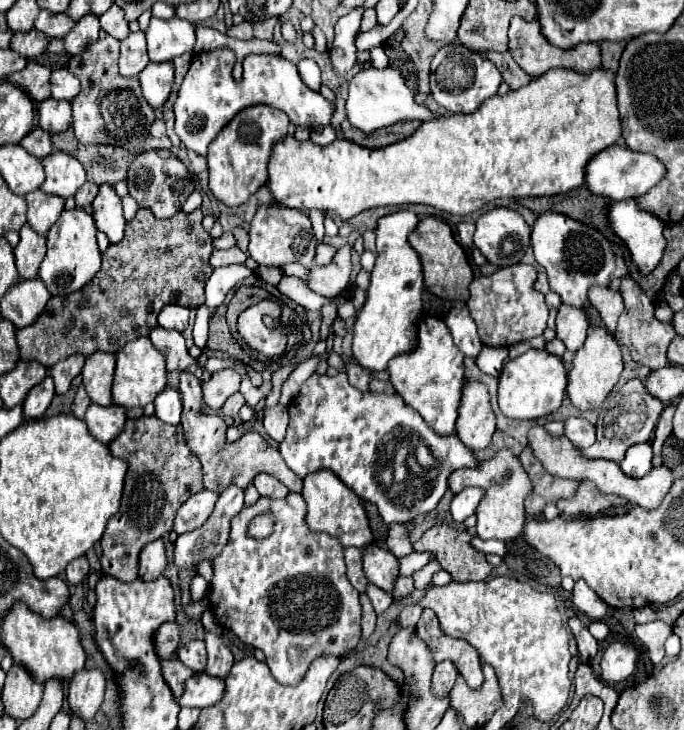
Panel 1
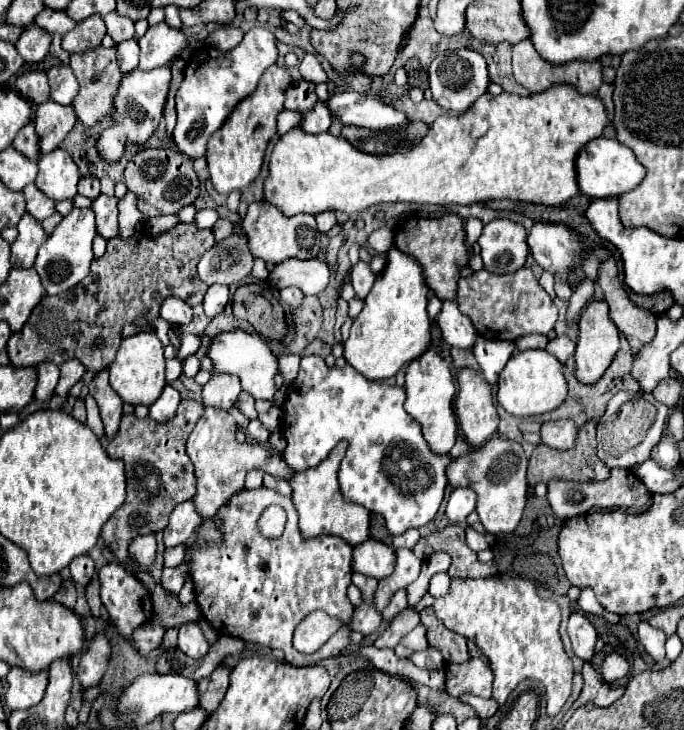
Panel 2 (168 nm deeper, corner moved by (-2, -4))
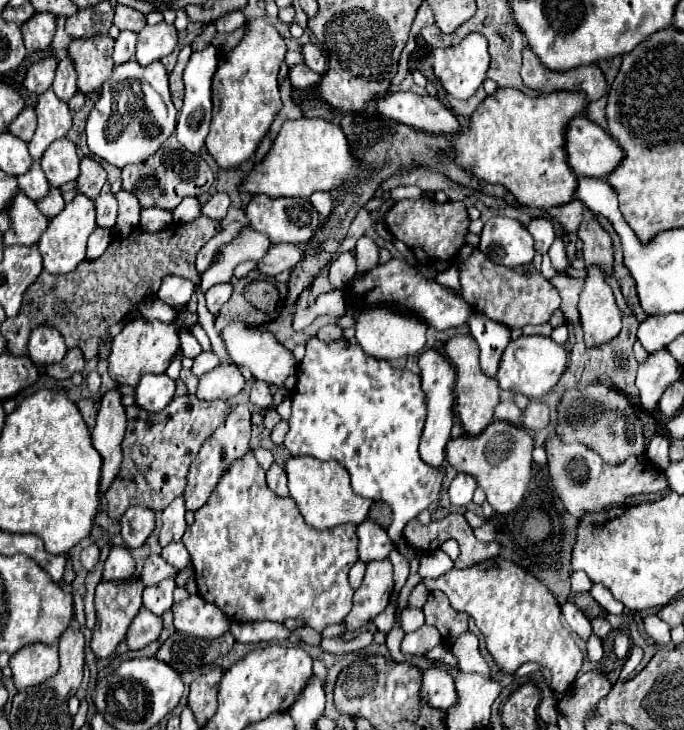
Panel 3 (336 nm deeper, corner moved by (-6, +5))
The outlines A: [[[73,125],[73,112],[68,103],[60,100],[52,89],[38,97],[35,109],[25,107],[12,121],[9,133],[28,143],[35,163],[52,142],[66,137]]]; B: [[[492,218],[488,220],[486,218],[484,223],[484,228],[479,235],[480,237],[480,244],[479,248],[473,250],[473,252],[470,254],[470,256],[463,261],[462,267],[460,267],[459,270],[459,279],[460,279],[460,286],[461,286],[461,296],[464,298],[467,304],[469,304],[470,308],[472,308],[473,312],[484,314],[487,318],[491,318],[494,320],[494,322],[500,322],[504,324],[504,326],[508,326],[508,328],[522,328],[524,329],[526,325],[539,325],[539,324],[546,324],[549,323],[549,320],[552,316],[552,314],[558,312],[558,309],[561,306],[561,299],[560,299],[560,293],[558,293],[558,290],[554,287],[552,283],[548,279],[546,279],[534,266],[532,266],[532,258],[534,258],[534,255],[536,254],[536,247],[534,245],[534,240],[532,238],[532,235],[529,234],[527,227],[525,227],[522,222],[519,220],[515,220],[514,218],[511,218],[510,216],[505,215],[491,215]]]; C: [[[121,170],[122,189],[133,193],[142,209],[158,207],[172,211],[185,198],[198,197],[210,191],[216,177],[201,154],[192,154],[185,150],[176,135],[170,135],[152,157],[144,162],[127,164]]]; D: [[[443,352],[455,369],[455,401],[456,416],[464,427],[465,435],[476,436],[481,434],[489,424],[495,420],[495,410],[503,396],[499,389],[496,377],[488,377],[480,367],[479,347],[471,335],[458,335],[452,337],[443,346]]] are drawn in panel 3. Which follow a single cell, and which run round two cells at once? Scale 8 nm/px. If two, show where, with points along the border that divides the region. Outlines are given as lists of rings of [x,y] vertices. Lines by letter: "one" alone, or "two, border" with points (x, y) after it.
A: two, border (35, 109), (36, 127), (29, 143)
B: two, border (478, 249), (496, 263), (508, 267), (531, 263)
C: one
D: one

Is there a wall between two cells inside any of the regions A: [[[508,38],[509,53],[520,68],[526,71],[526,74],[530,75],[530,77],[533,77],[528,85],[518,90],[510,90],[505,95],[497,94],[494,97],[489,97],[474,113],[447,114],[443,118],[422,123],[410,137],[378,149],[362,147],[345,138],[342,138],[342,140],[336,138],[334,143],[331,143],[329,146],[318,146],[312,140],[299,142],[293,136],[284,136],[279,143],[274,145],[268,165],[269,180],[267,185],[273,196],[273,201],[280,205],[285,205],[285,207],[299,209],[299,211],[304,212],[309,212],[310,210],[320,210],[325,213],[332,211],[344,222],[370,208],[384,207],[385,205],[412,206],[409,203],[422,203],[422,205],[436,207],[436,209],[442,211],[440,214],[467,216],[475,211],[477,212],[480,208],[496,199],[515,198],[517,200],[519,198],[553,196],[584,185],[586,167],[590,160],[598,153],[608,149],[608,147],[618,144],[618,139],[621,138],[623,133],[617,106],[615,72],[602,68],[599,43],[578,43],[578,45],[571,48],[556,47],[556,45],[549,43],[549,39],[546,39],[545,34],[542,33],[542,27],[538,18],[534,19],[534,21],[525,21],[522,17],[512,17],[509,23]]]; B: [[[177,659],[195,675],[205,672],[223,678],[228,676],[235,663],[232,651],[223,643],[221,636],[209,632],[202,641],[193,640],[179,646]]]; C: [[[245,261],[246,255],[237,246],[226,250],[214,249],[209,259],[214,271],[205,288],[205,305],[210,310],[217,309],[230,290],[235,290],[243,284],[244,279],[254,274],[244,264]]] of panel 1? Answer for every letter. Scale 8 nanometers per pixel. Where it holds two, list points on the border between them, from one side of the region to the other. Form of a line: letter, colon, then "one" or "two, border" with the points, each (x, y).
A: two, border (601, 66), (586, 72), (565, 67), (555, 67), (533, 78)
B: two, border (204, 640), (206, 649), (205, 671)
C: two, border (243, 264), (224, 264), (214, 268)

